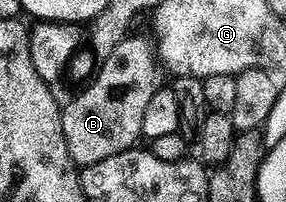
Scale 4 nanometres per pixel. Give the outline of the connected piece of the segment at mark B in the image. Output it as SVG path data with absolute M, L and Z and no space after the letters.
M135 33L120 41L97 66L94 80L70 104L62 107L64 141L68 141L68 153L79 168L131 150L137 144L134 142L142 139L140 124L144 122L144 109L152 93L164 83L151 42Z

